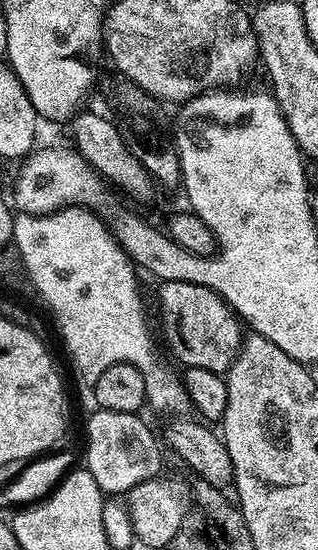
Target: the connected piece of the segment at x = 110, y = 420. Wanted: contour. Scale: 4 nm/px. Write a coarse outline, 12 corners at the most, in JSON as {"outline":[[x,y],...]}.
{"outline":[[94,409],[85,470],[118,497],[158,479],[162,451],[137,414]]}

